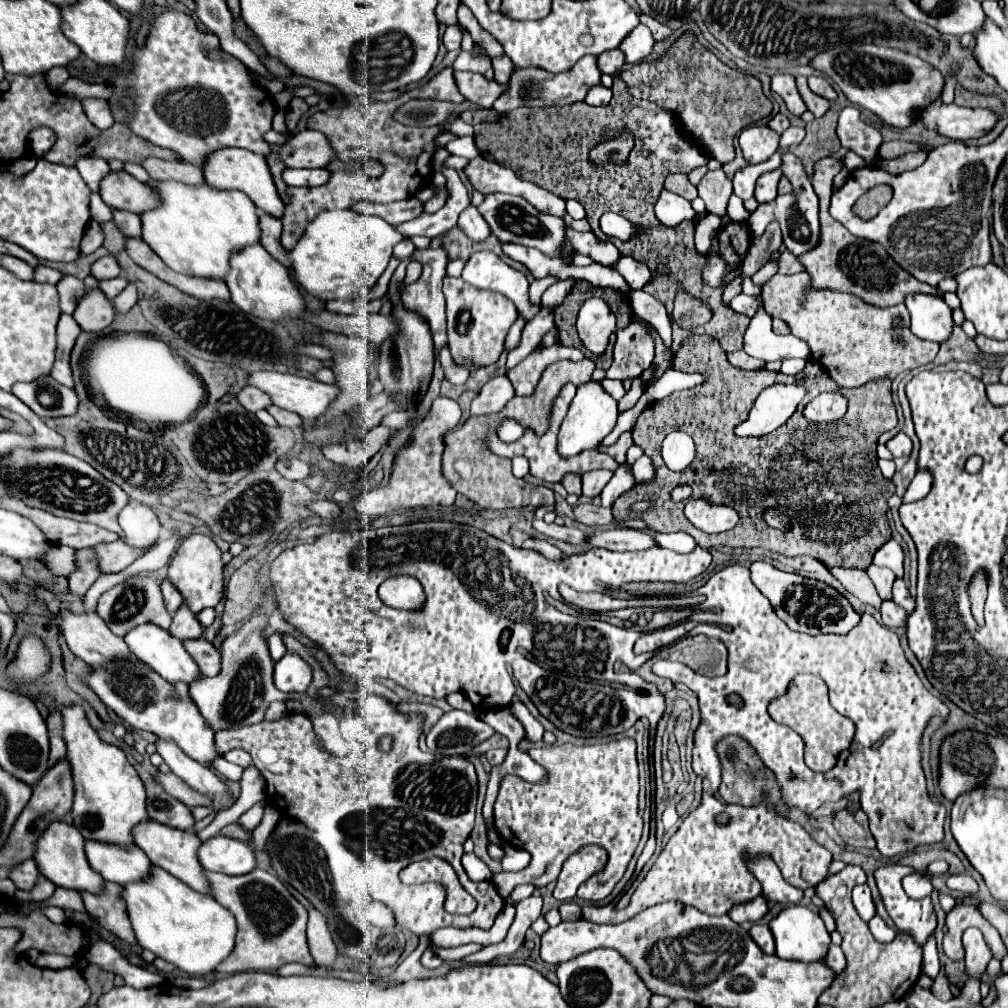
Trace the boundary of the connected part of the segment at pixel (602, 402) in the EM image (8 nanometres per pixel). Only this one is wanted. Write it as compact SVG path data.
M588 380L586 384L578 386L578 392L560 426L558 452L564 456L574 456L586 448L598 446L604 440L604 436L608 436L614 430L616 418L618 418L618 402L602 388L598 380Z

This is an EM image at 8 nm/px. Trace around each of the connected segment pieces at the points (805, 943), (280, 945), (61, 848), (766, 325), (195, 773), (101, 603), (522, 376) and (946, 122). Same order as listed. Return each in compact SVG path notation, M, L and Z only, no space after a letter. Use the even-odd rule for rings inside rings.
M794 904L794 906L784 908L768 926L774 934L776 954L780 958L798 960L798 962L804 962L804 964L822 962L826 958L826 948L830 946L830 934L828 934L828 930L826 930L826 926L824 926L824 922L822 922L822 918L816 910Z
M254 868L244 876L228 876L220 872L206 872L206 876L210 880L214 900L220 902L224 908L228 908L238 922L236 946L232 954L216 968L218 972L226 974L246 970L274 972L290 962L300 962L306 966L314 964L306 944L308 912L274 874Z
M64 822L50 824L50 828L42 834L42 840L38 840L38 848L34 854L40 872L60 888L70 888L78 892L100 892L106 880L102 880L102 876L98 876L94 868L90 868L90 862L86 860L86 852L84 852L84 842L86 840L74 826Z
M762 298L760 306L746 334L744 334L744 350L760 358L764 362L770 360L786 360L786 358L804 358L810 360L810 348L796 336L776 336L772 332L772 318L766 313Z
M156 740L156 750L164 758L164 762L170 766L170 770L180 776L186 784L190 784L194 790L202 794L210 794L214 798L214 808L224 808L230 806L230 792L224 782L218 780L212 768L198 764L190 756L186 756L178 744L172 740Z
M130 576L124 584L116 584L104 592L98 600L98 614L116 636L124 636L130 628L144 622L152 622L160 628L170 628L172 622L172 616L166 612L166 604L160 594L160 584L152 576Z
M558 342L554 346L534 350L518 366L510 368L506 372L506 376L512 382L516 396L532 396L534 394L534 388L536 388L536 384L538 384L538 380L540 380L540 376L544 372L544 368L550 362L556 362L556 360L572 360L572 362L578 362L582 358L584 358L584 354L578 348L564 346L564 344Z
M936 100L920 112L918 120L924 122L926 128L936 130L950 140L970 140L992 132L1000 118L988 108L962 108Z

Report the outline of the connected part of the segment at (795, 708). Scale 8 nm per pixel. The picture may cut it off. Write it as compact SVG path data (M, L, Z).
M796 676L790 682L788 692L782 698L770 702L768 712L776 722L790 726L804 738L806 764L814 772L830 770L836 764L838 754L850 746L852 736L854 736L854 722L844 718L830 706L826 684L818 676Z

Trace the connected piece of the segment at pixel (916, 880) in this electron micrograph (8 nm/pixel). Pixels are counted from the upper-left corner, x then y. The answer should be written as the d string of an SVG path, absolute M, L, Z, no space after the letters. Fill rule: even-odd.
M914 874L914 876L904 876L902 878L902 886L904 886L904 890L906 890L906 894L910 896L910 898L924 898L924 896L928 896L930 894L930 884L926 884L926 880L924 880L924 876L920 876L920 874Z

